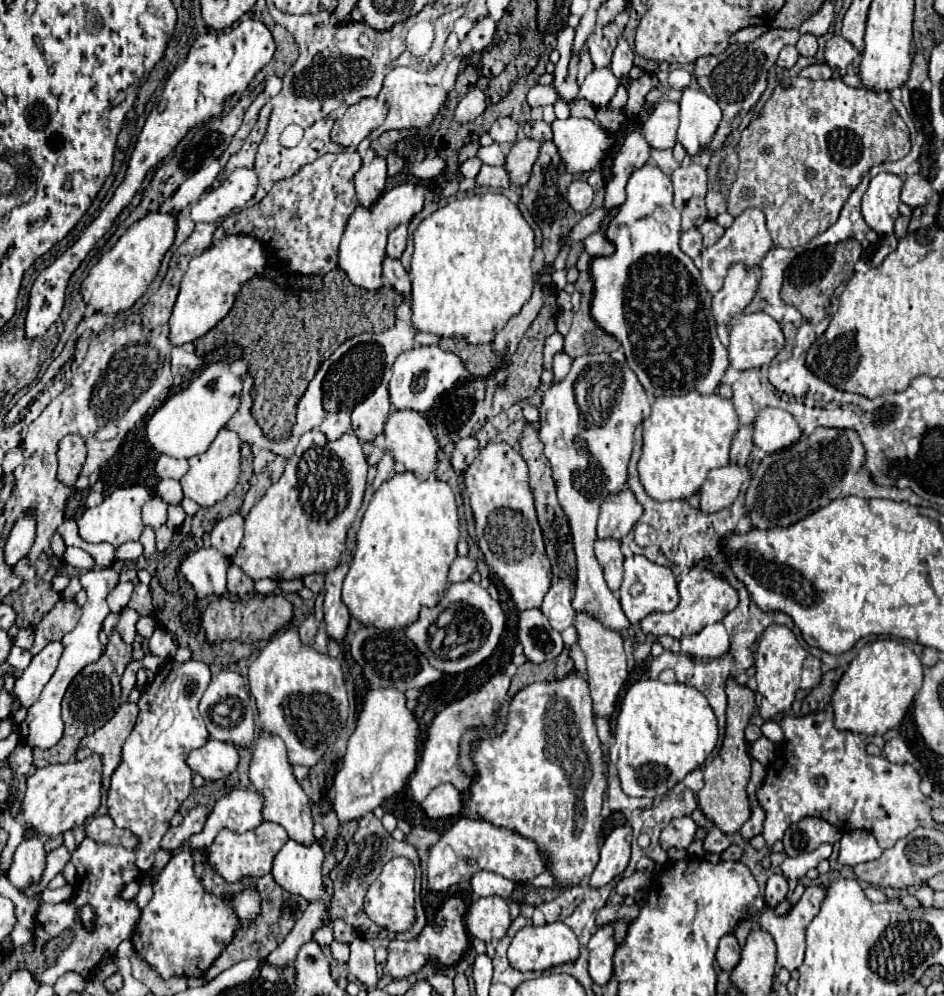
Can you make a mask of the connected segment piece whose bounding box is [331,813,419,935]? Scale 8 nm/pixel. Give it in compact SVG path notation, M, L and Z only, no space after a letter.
M367 813L361 821L359 821L359 829L353 837L353 841L347 845L347 855L345 859L335 867L335 871L331 873L331 881L333 881L333 899L331 899L331 913L333 919L345 919L347 923L351 923L357 931L365 933L365 935L373 935L373 933L381 933L381 929L375 927L375 923L365 915L363 911L363 897L367 887L377 879L377 875L381 873L383 865L393 859L393 857L407 857L413 861L415 869L419 871L419 857L417 851L405 843L405 841L395 841L391 837L391 833L381 825L381 819L377 819L373 813Z

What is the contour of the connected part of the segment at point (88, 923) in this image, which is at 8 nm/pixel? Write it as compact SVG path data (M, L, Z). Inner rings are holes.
M87 903L87 905L81 905L77 909L77 917L79 917L79 923L87 929L87 931L93 931L95 929L95 919L97 919L97 911Z

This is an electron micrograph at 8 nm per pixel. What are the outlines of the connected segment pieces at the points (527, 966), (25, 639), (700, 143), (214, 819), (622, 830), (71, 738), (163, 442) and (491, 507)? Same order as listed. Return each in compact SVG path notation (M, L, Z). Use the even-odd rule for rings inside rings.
M547 923L541 927L527 925L511 939L507 957L509 965L517 971L545 971L549 967L575 961L579 957L579 943L575 933L565 923Z
M21 629L19 637L14 640L15 645L22 646L24 649L30 649L34 643L33 629Z
M691 87L683 91L679 108L677 141L687 149L689 155L697 155L715 135L721 121L721 109L703 89Z
M241 789L229 791L223 799L215 803L205 823L205 829L189 837L189 841L185 841L179 849L175 849L175 853L189 849L201 849L201 851L207 849L213 843L217 831L223 827L233 829L235 833L245 833L259 827L263 823L263 807L265 803L259 793L241 791Z
M625 825L613 829L611 835L603 841L601 859L591 875L589 885L593 889L599 889L611 883L615 877L619 877L625 871L629 855L631 855L631 827Z
M109 613L103 622L102 629L107 633L108 644L105 653L101 655L101 659L97 663L87 665L69 685L65 697L63 697L63 723L65 723L65 731L61 741L53 747L53 749L35 749L33 751L33 765L45 767L47 763L67 763L75 751L79 741L93 733L95 729L99 729L101 725L105 725L115 709L121 705L121 675L125 671L127 664L132 660L132 646L126 644L118 632L116 626L119 620L118 613ZM85 719L85 721L83 721Z
M217 361L205 367L183 391L171 395L147 421L147 439L157 453L189 459L201 455L215 441L217 433L235 415L241 401L243 379L233 375L229 361Z
M487 443L465 471L465 493L469 495L475 517L477 549L483 555L483 561L487 563L491 573L511 593L513 603L519 611L541 607L541 601L551 585L551 563L545 555L543 533L535 513L535 501L529 487L529 471L525 459L509 443Z

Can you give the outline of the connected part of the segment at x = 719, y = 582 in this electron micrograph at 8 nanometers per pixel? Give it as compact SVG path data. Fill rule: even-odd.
M703 561L701 565L695 565L689 573L685 573L679 581L679 605L669 611L669 613L651 613L649 617L645 617L645 621L641 621L641 631L645 635L651 637L661 637L661 635L669 635L673 639L681 639L699 633L705 625L709 623L717 623L721 621L729 611L733 611L737 607L737 593L731 585L727 585L723 579L717 579L715 575L711 575L705 567L707 563Z

